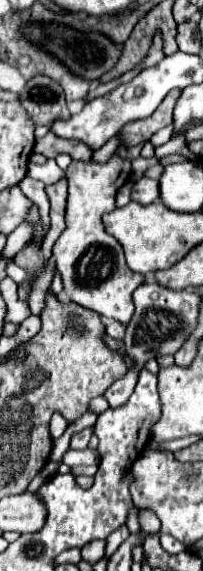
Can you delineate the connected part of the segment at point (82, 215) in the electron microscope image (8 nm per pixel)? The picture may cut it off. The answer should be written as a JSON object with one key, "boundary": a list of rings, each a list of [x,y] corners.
{"boundary":[[[113,156],[107,164],[95,164],[91,160],[71,162],[67,168],[67,228],[53,246],[53,258],[63,278],[65,296],[75,304],[89,308],[99,316],[113,318],[125,326],[129,324],[135,310],[131,294],[145,282],[145,278],[129,270],[121,244],[105,232],[101,216],[115,210],[115,194],[127,182],[129,174],[131,162],[121,160],[119,156]]]}

